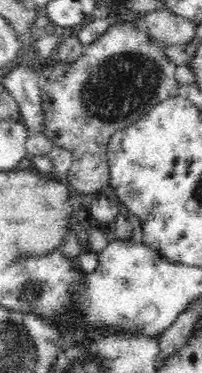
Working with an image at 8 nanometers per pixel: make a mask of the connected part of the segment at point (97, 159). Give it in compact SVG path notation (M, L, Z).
M112 20L109 28L101 33L72 63L50 64L49 77L40 88L43 136L54 146L64 148L73 156L73 166L68 171L73 189L85 195L96 195L109 182L107 144L119 129L131 126L150 108L171 97L184 96L184 86L177 88L173 74L176 66L171 63L163 47L153 38L147 28L141 29L135 21Z

